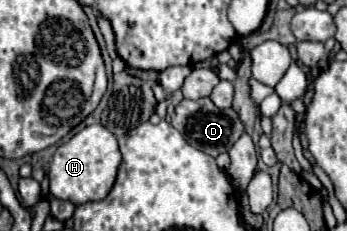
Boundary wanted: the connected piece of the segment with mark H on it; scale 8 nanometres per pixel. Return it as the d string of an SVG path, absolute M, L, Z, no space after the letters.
M101 124L85 126L69 142L61 144L55 150L47 172L49 190L55 198L73 202L75 206L93 200L103 200L115 184L119 164L121 164L121 154L117 148L117 138Z

